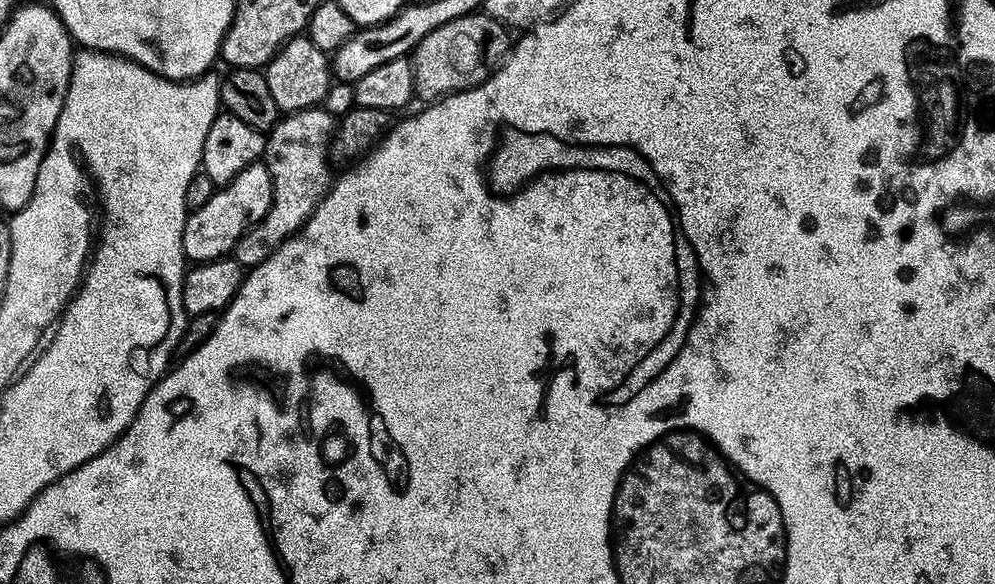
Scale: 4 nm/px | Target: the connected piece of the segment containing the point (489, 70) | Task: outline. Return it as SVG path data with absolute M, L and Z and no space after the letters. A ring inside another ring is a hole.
M477 10L438 30L430 30L410 53L414 74L414 96L420 102L435 102L451 92L465 92L483 84L504 62L510 51L509 29L492 16Z

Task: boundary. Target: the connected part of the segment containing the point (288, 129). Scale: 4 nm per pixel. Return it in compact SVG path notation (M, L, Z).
M323 106L307 108L301 112L281 115L276 124L266 132L262 163L272 175L272 205L262 218L232 248L231 259L236 260L245 270L257 268L282 242L303 228L312 217L318 202L328 193L334 180L330 167L328 148L331 146L333 132L338 127L337 117L330 115Z

